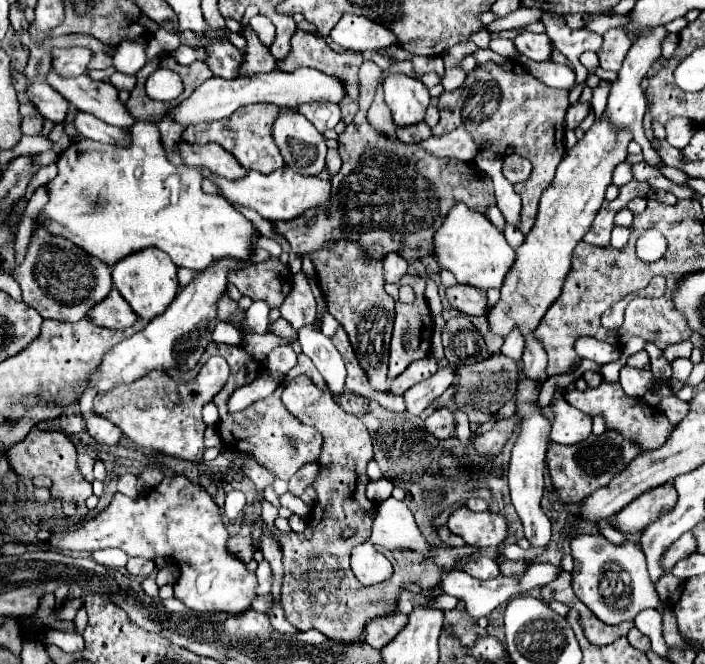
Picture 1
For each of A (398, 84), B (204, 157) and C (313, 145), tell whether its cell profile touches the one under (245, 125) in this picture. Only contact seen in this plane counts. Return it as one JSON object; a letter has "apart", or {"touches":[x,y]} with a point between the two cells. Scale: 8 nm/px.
{"A":"apart","B":{"touches":[221,146]},"C":{"touches":[273,139]}}

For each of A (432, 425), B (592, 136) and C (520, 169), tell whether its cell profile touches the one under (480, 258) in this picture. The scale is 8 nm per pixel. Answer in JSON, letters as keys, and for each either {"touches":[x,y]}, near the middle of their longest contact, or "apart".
{"A":"apart","B":{"touches":[509,269]},"C":"apart"}

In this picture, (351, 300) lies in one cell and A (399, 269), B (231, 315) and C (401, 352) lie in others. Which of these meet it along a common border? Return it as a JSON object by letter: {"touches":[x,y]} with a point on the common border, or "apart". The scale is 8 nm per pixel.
{"A":{"touches":[382,271]},"B":"apart","C":{"touches":[392,329]}}

